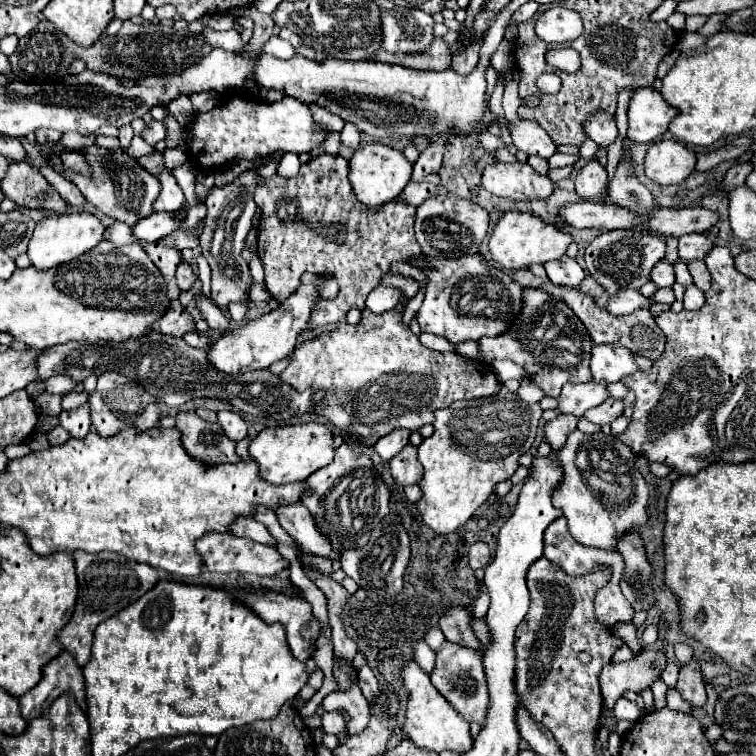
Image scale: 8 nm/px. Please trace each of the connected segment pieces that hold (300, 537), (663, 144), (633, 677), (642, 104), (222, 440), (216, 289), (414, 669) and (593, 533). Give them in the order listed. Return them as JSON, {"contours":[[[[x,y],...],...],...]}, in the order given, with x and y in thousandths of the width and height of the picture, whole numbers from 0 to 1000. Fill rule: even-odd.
{"contours":[[[[392,665],[389,671],[368,671],[365,681],[368,681],[373,700],[405,731],[431,737],[431,739],[450,739],[450,729],[444,729],[437,721],[437,716],[421,702],[415,684],[410,681],[410,676],[399,665]]],[[[876,184],[860,192],[852,224],[870,245],[902,242],[921,218],[921,202],[892,184]]],[[[854,858],[844,869],[825,877],[804,877],[794,890],[794,911],[799,930],[810,938],[815,925],[825,919],[825,914],[852,914],[873,898],[881,885],[884,872],[878,861]]],[[[862,115],[841,118],[831,139],[831,181],[839,189],[862,189],[884,173],[884,163],[897,152]]],[[[259,544],[235,546],[233,567],[241,570],[241,589],[251,602],[259,602],[259,607],[270,607],[270,612],[317,610],[310,597],[312,586],[299,578],[294,565],[265,554]]],[[[323,226],[310,242],[299,247],[283,247],[272,263],[272,300],[265,311],[265,324],[272,345],[280,356],[280,396],[286,403],[299,403],[307,398],[323,398],[325,388],[333,380],[333,366],[328,348],[317,340],[323,329],[323,316],[333,303],[333,284],[339,279],[336,269],[336,247],[341,242],[341,231],[333,226]]],[[[537,877],[534,888],[534,906],[542,917],[540,925],[540,938],[537,938],[537,956],[534,956],[534,967],[537,972],[553,985],[561,988],[566,993],[603,993],[606,999],[614,999],[616,993],[624,991],[627,985],[627,975],[622,972],[622,962],[619,956],[611,951],[611,946],[577,914],[577,909],[569,903],[569,896],[548,877]]],[[[757,570],[749,589],[735,602],[746,618],[746,634],[738,642],[738,649],[730,655],[730,665],[749,684],[751,700],[765,718],[799,729],[815,729],[815,718],[825,705],[854,694],[857,642],[849,626],[841,620],[841,602],[831,589],[810,575],[802,581],[799,575],[775,578],[767,570]],[[788,631],[799,636],[802,649],[780,644],[780,636]]]]}

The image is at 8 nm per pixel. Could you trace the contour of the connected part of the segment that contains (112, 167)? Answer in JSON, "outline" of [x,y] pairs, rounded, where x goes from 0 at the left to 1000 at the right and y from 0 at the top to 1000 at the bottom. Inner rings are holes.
{"outline":[[[71,192],[63,202],[63,216],[66,221],[79,229],[85,237],[95,239],[106,255],[124,271],[130,274],[138,284],[153,290],[153,292],[161,292],[161,295],[169,295],[169,298],[177,298],[183,290],[193,287],[201,282],[201,269],[206,266],[209,255],[212,255],[212,239],[209,234],[193,229],[193,224],[188,218],[183,218],[183,213],[177,208],[169,205],[167,197],[156,194],[156,197],[140,197],[140,194],[132,194],[132,192],[119,192],[119,194],[111,194],[111,197],[103,197],[103,202],[114,210],[114,216],[119,218],[122,224],[122,231],[114,234],[114,231],[106,231],[106,229],[98,229],[98,226],[87,226],[85,218],[82,218],[82,202],[93,200],[90,194],[85,192]]]}

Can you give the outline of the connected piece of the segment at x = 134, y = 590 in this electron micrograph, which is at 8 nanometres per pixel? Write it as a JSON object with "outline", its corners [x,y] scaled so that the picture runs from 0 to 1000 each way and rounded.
{"outline":[[[98,729],[98,742],[101,742],[101,761],[103,761],[103,795],[101,795],[101,808],[90,827],[79,835],[77,848],[90,858],[103,880],[114,880],[119,872],[122,861],[122,845],[124,845],[124,832],[169,803],[172,798],[183,795],[193,782],[198,782],[209,771],[209,755],[198,747],[190,745],[177,745],[175,739],[167,739],[164,734],[148,731],[148,729],[135,729],[127,734],[111,731],[111,729]]]}

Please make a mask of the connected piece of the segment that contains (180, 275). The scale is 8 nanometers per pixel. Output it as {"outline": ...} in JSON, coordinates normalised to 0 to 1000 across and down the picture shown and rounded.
{"outline":[[[241,345],[241,348],[235,351],[235,358],[233,358],[233,374],[235,374],[238,385],[251,385],[257,372],[259,372],[257,356],[254,356],[249,348],[243,348],[243,345]]]}

